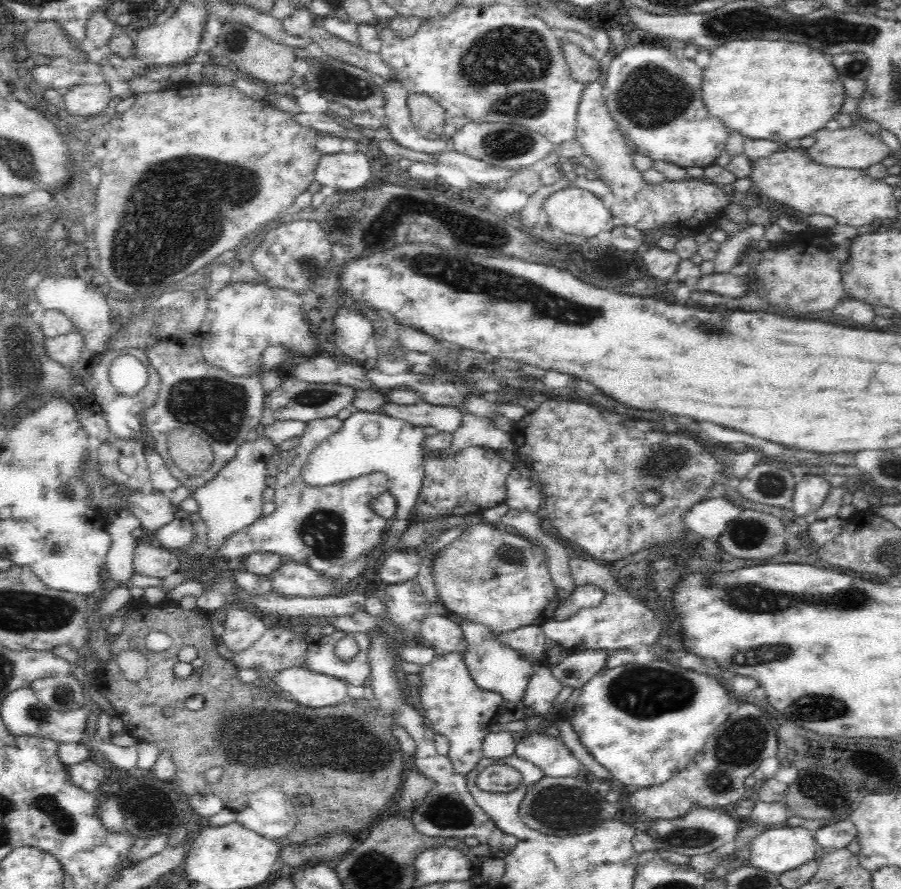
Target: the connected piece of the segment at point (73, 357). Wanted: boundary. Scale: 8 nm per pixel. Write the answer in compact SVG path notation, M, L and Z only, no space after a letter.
M72 330L64 335L46 339L46 352L56 362L59 362L66 369L78 362L83 353L86 337L80 331Z

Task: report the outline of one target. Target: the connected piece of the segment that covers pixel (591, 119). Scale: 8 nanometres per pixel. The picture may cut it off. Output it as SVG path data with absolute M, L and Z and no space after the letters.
M602 81L585 85L577 115L575 138L582 145L583 154L594 161L595 177L610 189L613 226L634 226L638 230L661 228L674 232L690 231L690 236L700 232L704 222L724 215L730 203L728 188L689 178L678 183L664 180L658 184L648 183L636 168L635 153L631 144L618 128L608 111L603 95Z

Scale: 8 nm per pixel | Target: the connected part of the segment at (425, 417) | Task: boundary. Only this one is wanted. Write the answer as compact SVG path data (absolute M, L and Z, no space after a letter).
M389 400L383 413L416 426L432 426L438 433L453 433L460 426L462 418L462 413L452 406L434 406L426 403L404 406Z

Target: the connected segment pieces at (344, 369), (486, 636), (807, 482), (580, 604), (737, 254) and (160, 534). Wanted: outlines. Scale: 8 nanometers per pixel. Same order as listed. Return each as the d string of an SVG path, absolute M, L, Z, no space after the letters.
M319 353L297 367L292 372L292 378L303 382L345 384L362 391L373 388L371 381L366 377L364 366L354 363L338 363Z
M462 621L460 626L467 642L465 661L474 685L485 690L488 694L498 694L504 699L507 707L502 710L502 715L497 720L505 730L508 722L526 718L523 696L533 675L533 665L530 664L530 661L518 656L518 653L508 645L498 643L494 639L495 634L486 626L468 621Z
M805 475L801 481L795 483L790 508L792 513L796 517L812 518L830 488L827 476Z
M594 584L577 585L576 590L566 601L559 602L559 606L554 613L554 619L562 621L570 618L582 608L594 608L602 602L604 597L604 589L600 586Z
M752 225L741 232L730 235L730 240L722 243L716 256L712 258L713 272L718 274L730 273L739 269L742 254L750 247L752 240L757 240L760 245L765 243L764 225Z
M179 506L176 507L172 520L150 533L150 537L163 550L173 550L190 544L192 542L192 525L187 512L183 512Z

